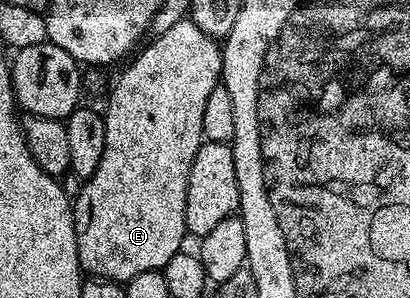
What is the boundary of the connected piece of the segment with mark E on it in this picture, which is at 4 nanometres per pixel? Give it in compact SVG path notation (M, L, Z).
M190 18L174 22L174 26L170 26L170 30L166 30L166 34L149 39L135 53L135 56L136 61L117 78L116 85L113 86L112 93L108 96L108 109L103 109L102 112L106 126L106 146L102 150L102 162L98 162L98 170L94 170L90 179L83 181L80 193L74 197L72 206L81 269L89 277L117 282L126 282L146 270L164 269L166 262L170 262L170 258L174 258L174 254L185 247L186 190L190 178L190 166L198 154L200 145L205 143L204 131L202 130L202 113L206 107L206 98L210 98L210 90L214 90L214 86L221 83L224 70L224 53L217 37L198 30L198 26Z

